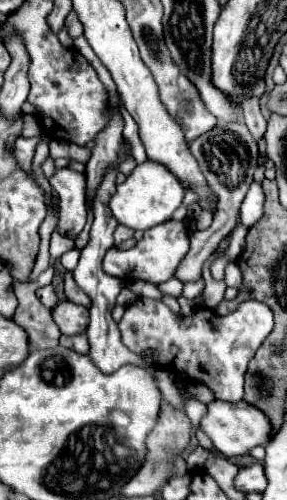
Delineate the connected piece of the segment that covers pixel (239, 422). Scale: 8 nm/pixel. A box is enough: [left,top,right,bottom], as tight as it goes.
[199,401,271,457]

